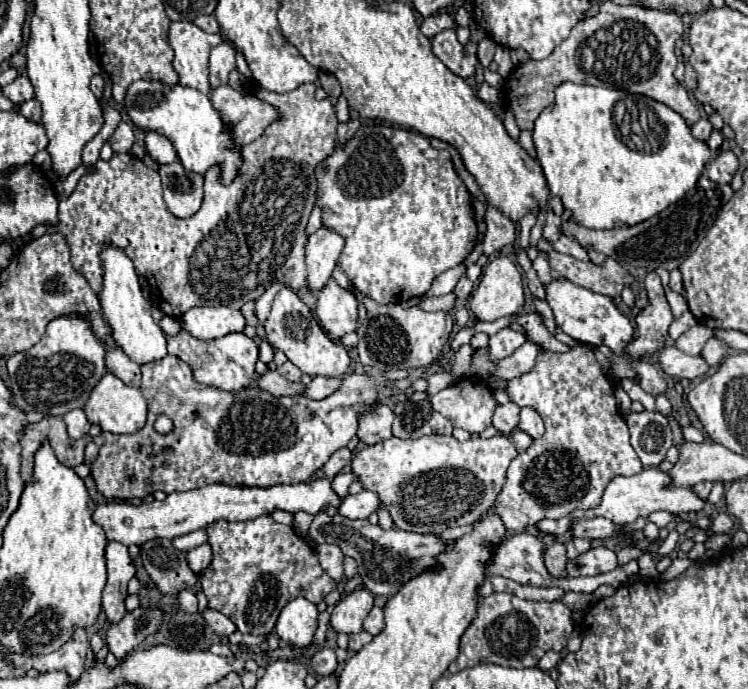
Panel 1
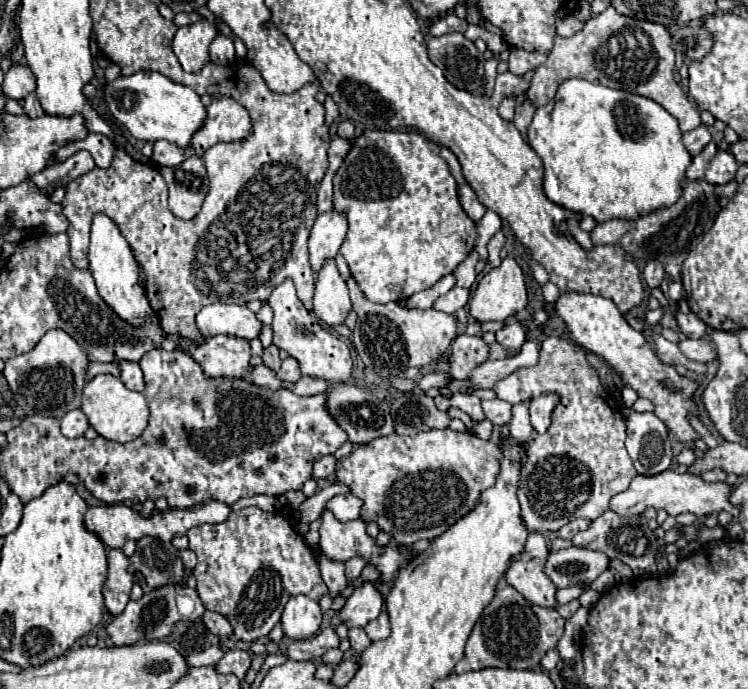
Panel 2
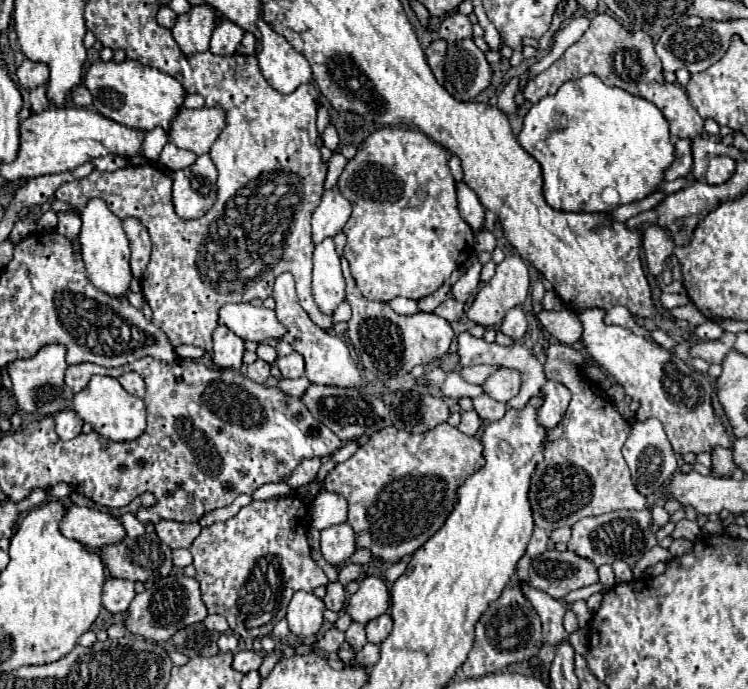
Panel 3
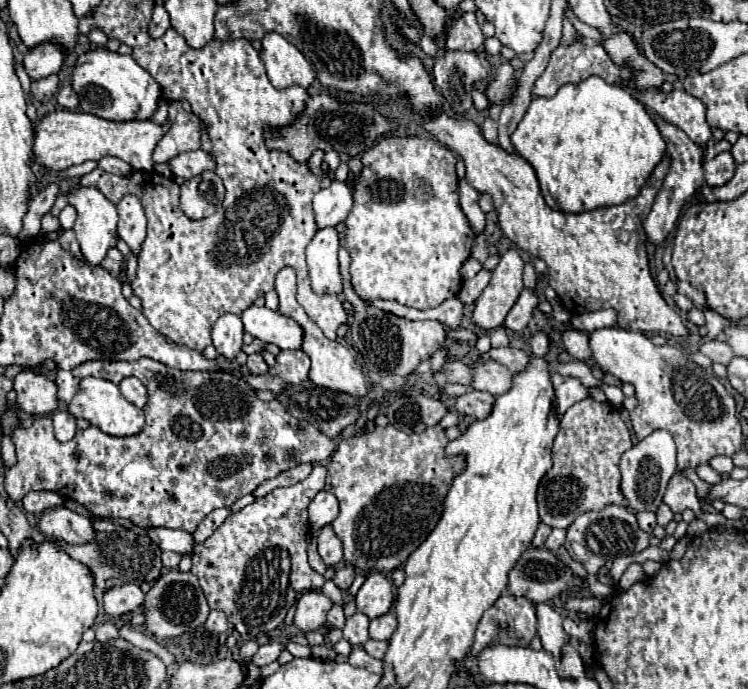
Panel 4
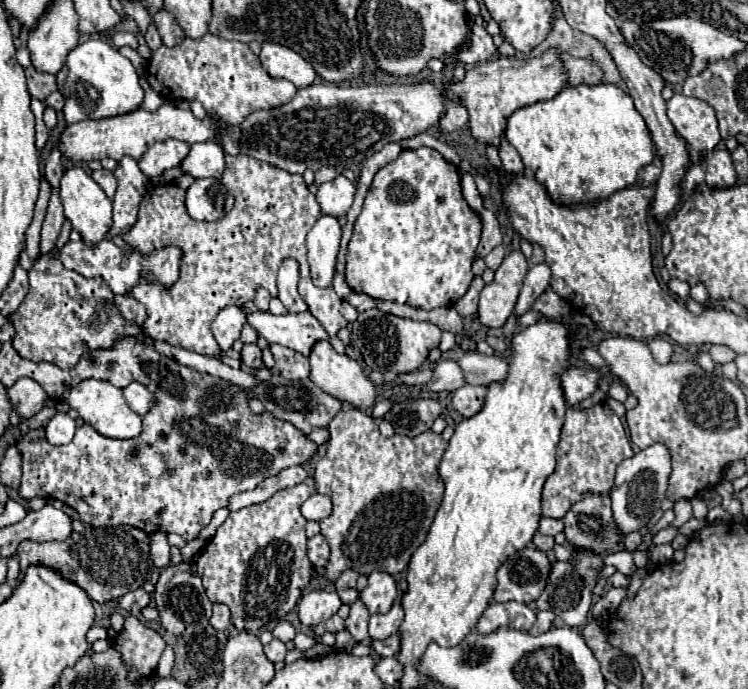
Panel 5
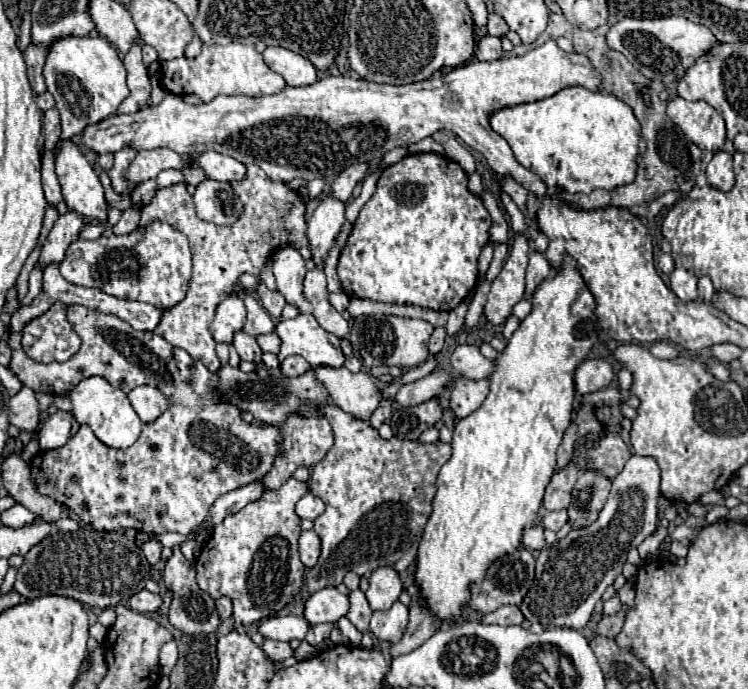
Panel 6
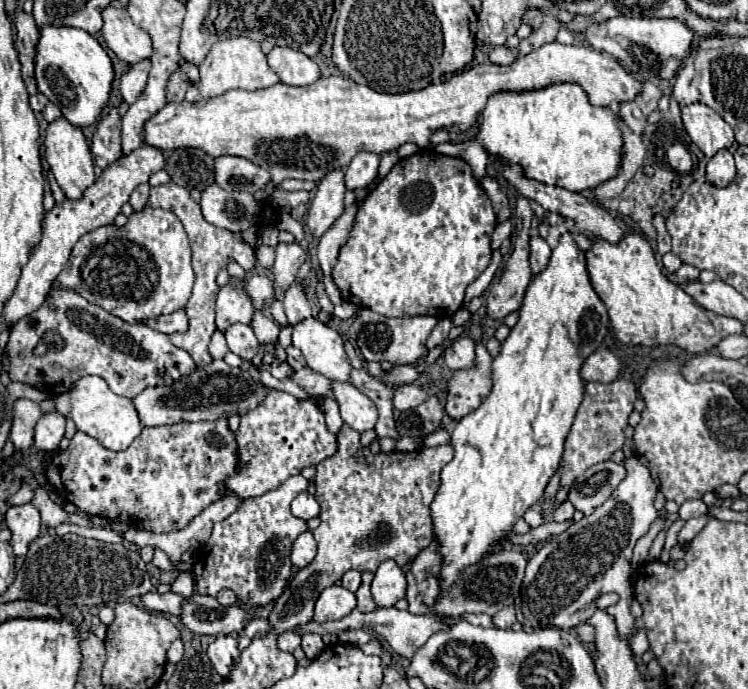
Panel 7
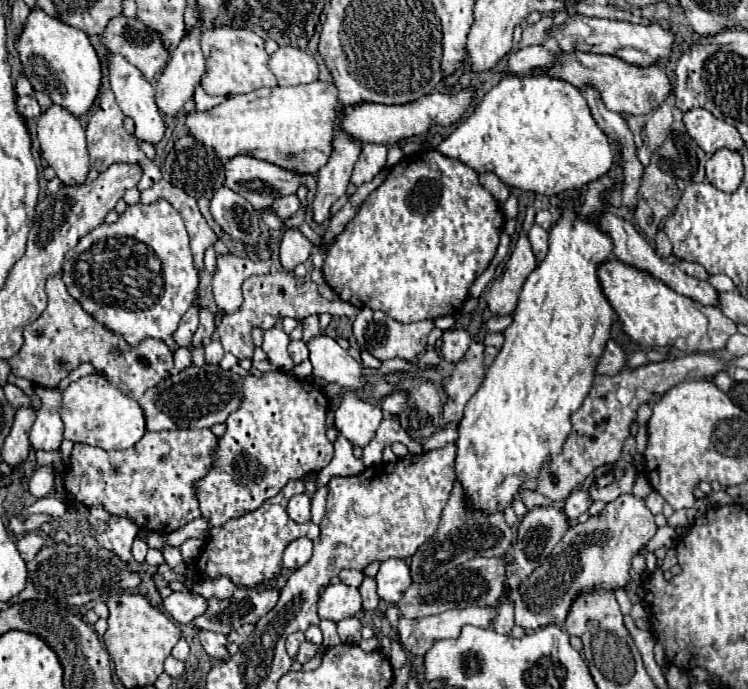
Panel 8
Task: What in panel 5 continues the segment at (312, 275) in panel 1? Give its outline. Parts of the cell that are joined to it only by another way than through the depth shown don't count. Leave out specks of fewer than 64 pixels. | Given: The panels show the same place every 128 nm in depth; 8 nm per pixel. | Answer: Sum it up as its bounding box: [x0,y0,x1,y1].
[316,174,354,218]

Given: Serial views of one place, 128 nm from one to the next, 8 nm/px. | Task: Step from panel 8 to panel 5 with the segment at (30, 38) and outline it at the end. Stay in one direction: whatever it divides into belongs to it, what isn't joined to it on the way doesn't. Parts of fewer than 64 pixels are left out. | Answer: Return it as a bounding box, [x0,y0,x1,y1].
[44,38,144,188]

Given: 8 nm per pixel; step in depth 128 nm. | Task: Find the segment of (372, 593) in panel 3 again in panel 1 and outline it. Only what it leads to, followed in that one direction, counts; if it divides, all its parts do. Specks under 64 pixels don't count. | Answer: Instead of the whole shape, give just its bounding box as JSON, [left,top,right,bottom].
[330,588,374,634]

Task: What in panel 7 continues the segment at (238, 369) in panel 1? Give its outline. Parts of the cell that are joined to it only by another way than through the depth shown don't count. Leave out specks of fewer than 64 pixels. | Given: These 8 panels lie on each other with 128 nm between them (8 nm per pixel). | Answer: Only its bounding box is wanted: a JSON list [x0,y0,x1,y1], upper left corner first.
[216,280,254,332]

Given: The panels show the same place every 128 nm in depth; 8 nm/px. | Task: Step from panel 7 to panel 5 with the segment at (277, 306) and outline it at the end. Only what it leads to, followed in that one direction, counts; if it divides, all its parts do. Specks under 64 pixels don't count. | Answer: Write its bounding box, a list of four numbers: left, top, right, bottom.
[122,156,348,358]

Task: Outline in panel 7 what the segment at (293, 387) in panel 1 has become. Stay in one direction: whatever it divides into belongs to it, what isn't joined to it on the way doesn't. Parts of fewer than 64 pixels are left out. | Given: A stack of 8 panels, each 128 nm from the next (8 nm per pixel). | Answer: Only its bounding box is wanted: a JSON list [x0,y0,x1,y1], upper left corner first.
[224,324,260,360]

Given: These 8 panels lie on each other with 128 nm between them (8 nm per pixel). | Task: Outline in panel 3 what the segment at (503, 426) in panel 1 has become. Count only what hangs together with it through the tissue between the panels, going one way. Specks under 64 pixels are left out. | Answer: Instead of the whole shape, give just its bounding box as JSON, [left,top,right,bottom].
[472,394,506,422]

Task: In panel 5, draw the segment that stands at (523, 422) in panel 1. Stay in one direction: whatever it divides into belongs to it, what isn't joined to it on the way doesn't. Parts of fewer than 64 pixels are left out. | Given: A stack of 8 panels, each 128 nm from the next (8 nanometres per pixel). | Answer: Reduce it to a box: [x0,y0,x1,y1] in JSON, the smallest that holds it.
[562,368,602,406]

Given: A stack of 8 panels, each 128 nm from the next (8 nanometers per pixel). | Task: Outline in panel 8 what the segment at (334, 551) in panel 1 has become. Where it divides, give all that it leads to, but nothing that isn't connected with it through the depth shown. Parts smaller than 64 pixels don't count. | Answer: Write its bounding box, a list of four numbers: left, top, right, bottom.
[296,640,324,664]

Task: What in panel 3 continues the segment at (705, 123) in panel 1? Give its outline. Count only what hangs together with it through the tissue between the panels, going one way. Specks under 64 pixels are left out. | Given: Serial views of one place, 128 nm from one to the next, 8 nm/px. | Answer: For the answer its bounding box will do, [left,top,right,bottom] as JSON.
[666,138,692,180]

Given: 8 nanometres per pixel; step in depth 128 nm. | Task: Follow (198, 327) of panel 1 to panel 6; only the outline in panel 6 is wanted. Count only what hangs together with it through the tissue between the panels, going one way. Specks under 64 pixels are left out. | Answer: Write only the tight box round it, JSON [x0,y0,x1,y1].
[276,314,344,368]

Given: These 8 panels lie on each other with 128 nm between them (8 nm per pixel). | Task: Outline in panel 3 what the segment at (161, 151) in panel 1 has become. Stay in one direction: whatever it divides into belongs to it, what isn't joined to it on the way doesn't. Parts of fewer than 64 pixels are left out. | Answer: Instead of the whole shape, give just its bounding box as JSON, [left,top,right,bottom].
[158,142,196,170]

